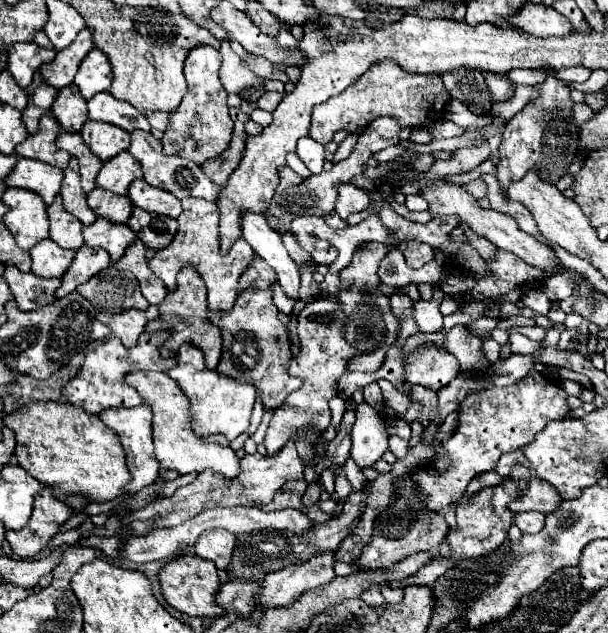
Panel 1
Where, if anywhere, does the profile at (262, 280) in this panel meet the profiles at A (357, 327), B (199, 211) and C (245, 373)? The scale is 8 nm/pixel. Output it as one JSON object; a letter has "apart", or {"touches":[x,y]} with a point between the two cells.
{"A":"apart","B":{"touches":[243,272]},"C":{"touches":[253,290]}}

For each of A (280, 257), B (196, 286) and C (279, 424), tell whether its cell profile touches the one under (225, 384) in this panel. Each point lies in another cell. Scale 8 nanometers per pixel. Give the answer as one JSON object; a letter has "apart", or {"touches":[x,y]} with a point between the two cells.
{"A":"apart","B":{"touches":[199,351]},"C":"apart"}

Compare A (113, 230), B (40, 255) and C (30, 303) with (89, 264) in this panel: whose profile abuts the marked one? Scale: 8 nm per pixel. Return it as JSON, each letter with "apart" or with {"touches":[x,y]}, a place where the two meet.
{"A":{"touches":[100,248]},"B":{"touches":[69,266]},"C":{"touches":[57,288]}}

